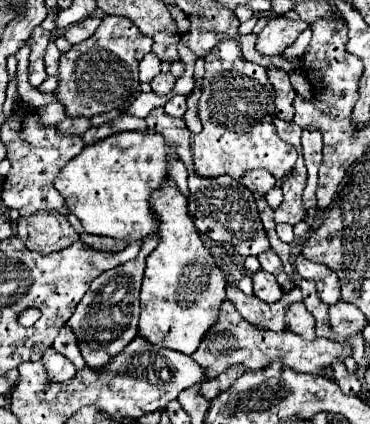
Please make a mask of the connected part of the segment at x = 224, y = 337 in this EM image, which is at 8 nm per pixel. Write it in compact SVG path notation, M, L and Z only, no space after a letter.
M225 300L219 312L219 322L209 330L209 334L203 338L201 346L197 348L191 358L203 368L207 380L217 378L223 370L227 370L233 364L245 364L249 370L261 370L273 360L281 360L289 368L297 372L307 374L321 374L325 366L329 366L335 358L347 358L351 356L351 344L339 344L327 338L317 338L313 342L303 340L301 336L285 330L285 332L267 332L263 328L257 328L243 320L243 316L233 308L233 302Z

